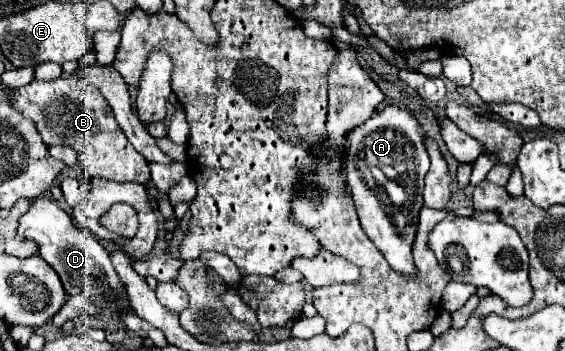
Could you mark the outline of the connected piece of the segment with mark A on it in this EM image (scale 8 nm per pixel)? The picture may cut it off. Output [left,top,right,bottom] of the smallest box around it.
[345,106,429,272]

